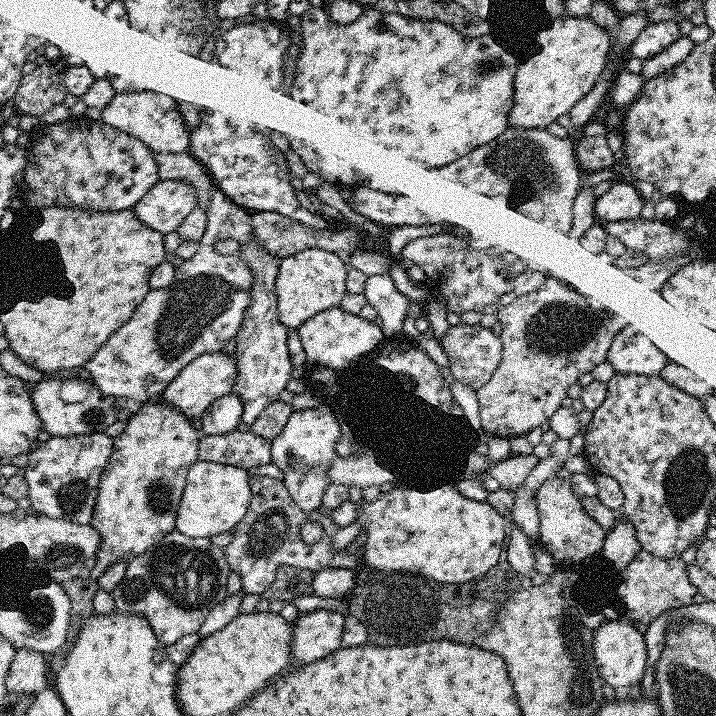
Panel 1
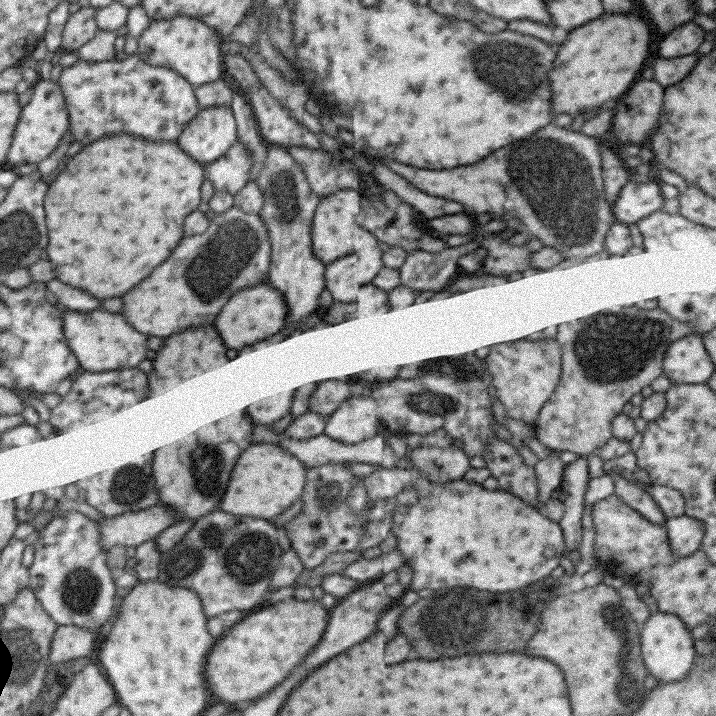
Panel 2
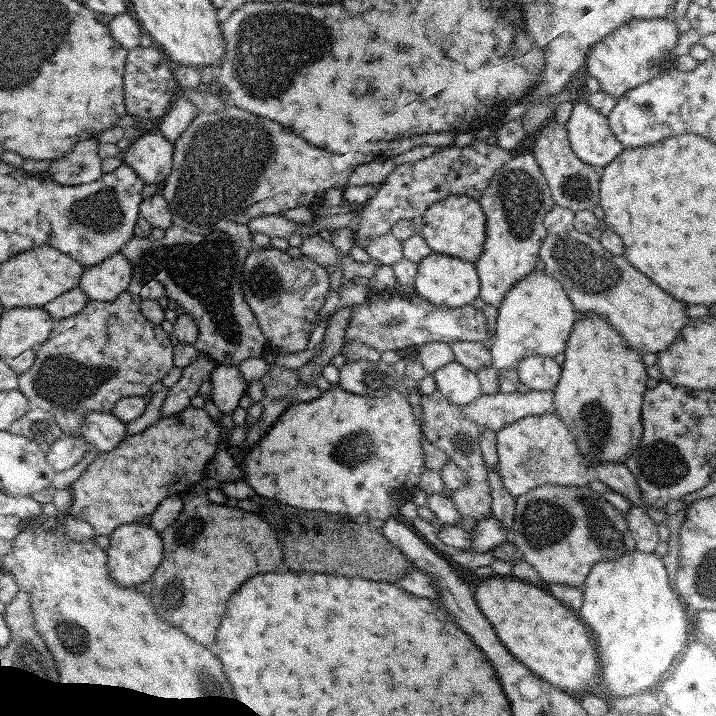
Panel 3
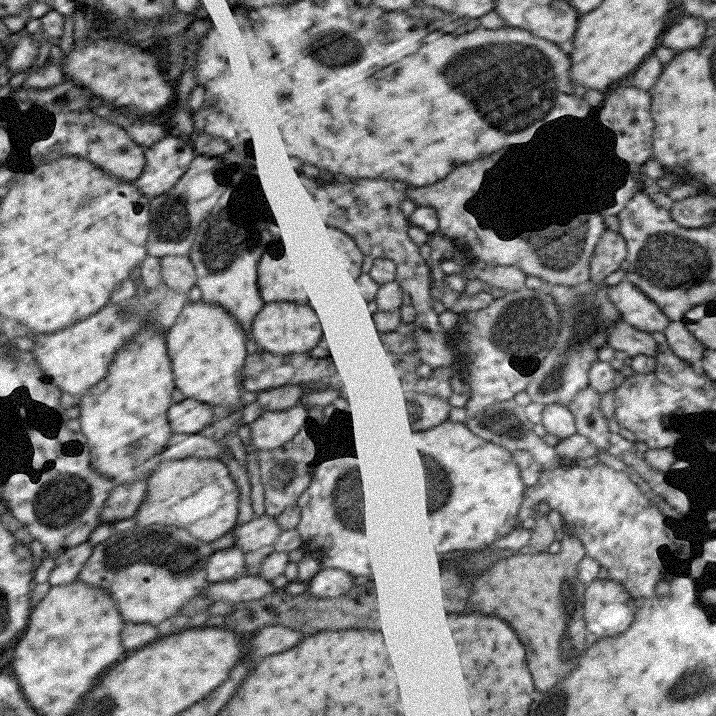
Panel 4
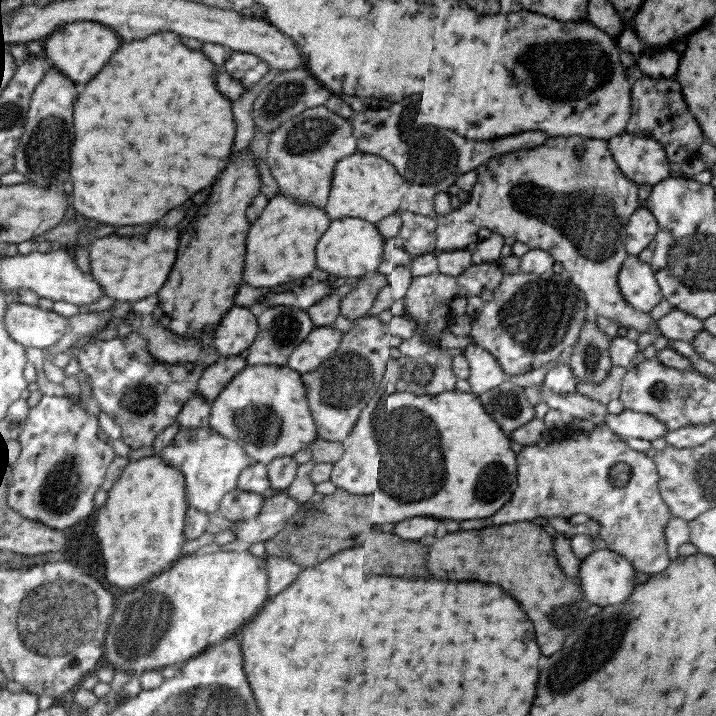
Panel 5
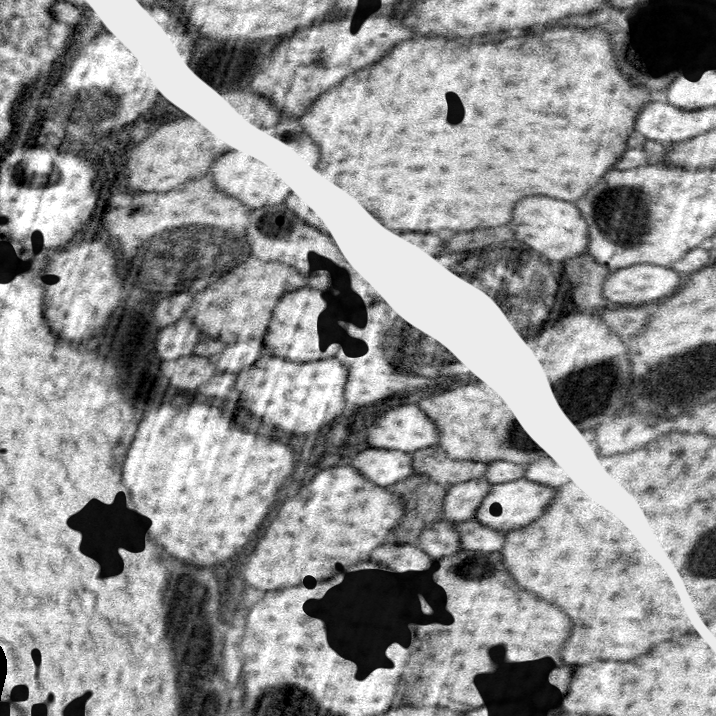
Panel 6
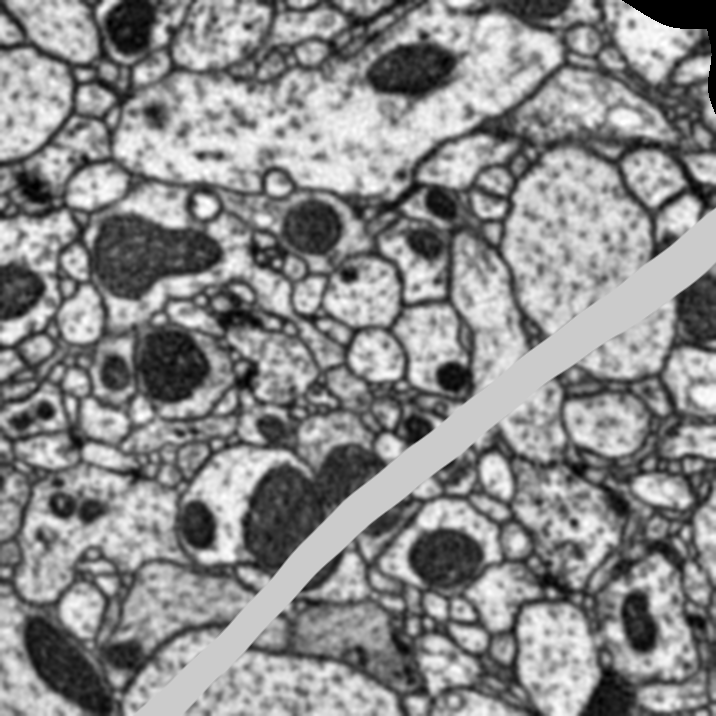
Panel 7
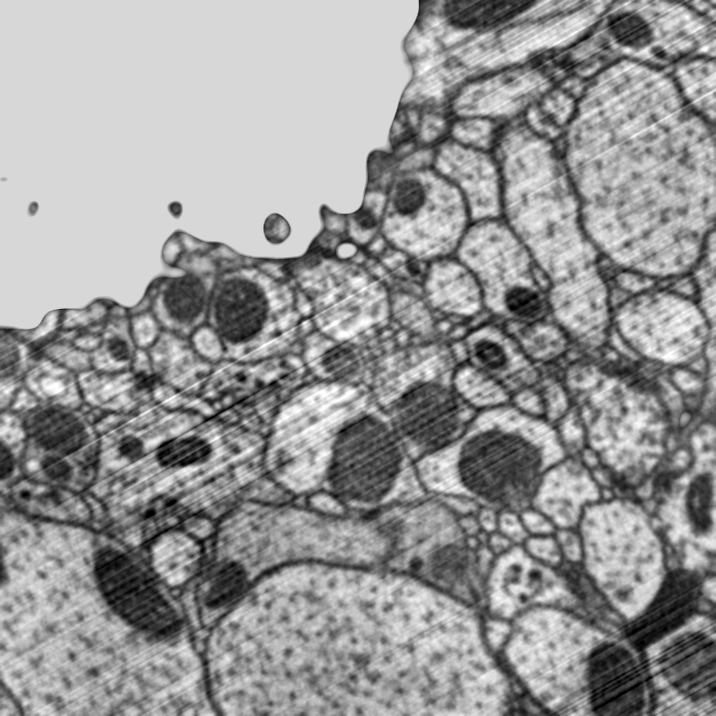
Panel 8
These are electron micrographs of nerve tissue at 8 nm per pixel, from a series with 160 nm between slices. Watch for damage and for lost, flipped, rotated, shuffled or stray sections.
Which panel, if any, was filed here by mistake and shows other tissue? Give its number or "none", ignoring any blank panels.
6

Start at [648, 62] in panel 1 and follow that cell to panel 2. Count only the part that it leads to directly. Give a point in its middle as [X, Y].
[668, 72]

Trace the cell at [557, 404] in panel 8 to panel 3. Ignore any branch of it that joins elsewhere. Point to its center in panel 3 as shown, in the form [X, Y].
[539, 373]

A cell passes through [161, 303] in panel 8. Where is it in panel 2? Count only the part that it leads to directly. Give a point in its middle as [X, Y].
[635, 497]

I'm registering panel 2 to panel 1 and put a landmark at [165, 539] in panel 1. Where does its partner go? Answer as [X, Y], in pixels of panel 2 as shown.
[216, 521]

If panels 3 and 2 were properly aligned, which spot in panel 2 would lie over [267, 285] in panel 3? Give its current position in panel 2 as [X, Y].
[542, 372]

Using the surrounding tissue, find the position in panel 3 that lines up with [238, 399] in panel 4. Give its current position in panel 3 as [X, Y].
[505, 355]

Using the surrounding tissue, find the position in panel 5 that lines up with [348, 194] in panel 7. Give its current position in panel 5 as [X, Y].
[391, 91]

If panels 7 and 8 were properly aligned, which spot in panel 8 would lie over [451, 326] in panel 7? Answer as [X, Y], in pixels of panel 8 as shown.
[514, 253]

